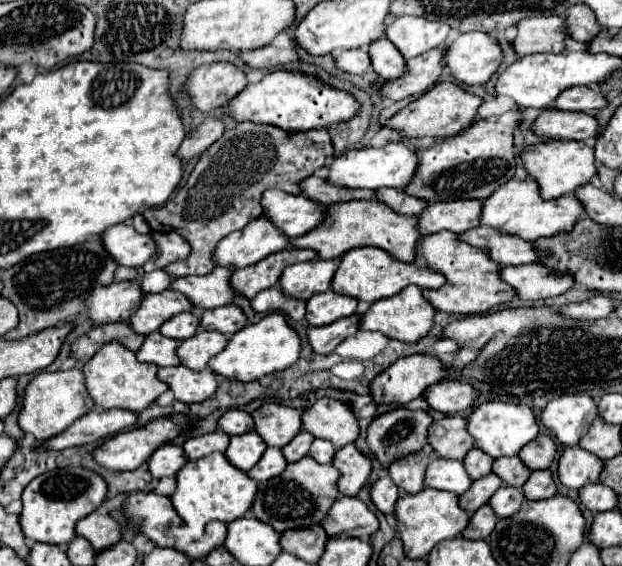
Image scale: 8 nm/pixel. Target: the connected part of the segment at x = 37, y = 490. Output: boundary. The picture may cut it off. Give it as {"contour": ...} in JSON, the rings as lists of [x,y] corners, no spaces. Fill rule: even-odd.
{"contour":[[[64,467],[38,475],[22,495],[24,509],[20,513],[20,525],[24,535],[34,543],[70,543],[76,537],[76,523],[106,501],[106,491],[106,481],[96,471],[84,467]]]}

